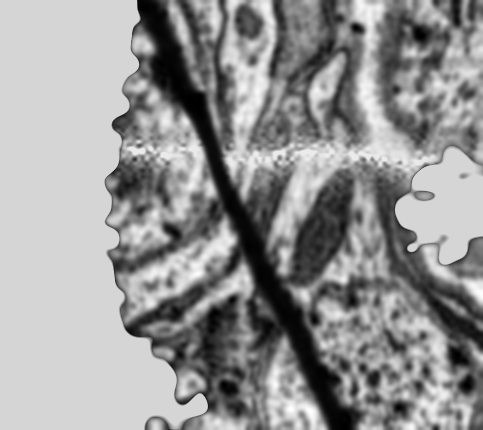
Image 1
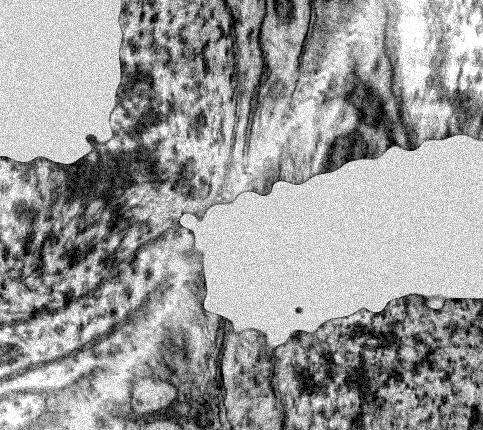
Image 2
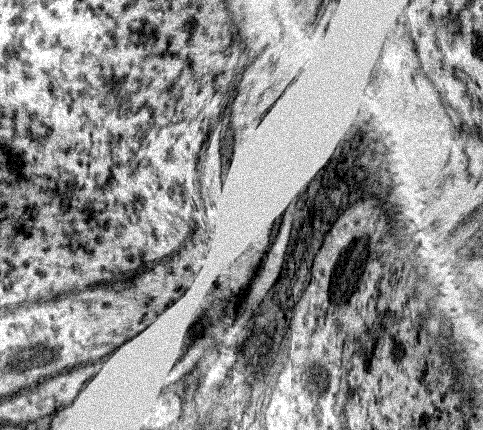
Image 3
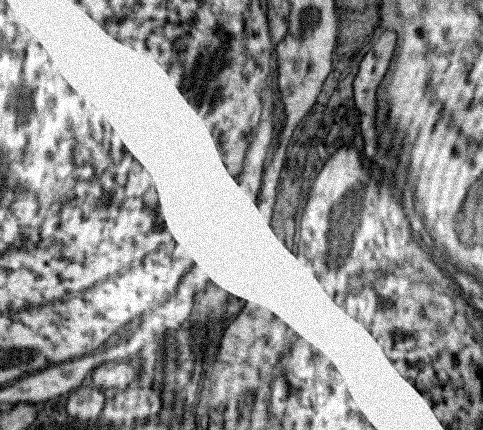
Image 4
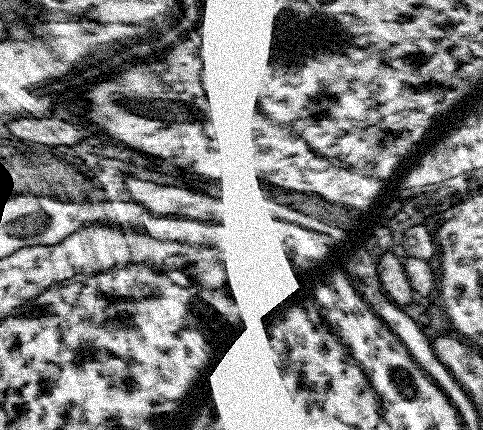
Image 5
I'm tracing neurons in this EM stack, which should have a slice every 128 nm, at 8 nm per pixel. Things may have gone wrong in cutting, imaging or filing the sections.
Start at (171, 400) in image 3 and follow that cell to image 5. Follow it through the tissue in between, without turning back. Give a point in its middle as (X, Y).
(394, 281)

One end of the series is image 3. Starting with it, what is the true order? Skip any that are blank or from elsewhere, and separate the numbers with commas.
3, 4, 1, 2, 5

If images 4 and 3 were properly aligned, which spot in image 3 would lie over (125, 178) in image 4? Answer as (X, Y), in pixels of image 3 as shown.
(139, 161)

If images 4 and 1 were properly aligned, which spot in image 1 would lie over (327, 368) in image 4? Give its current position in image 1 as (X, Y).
(335, 371)

